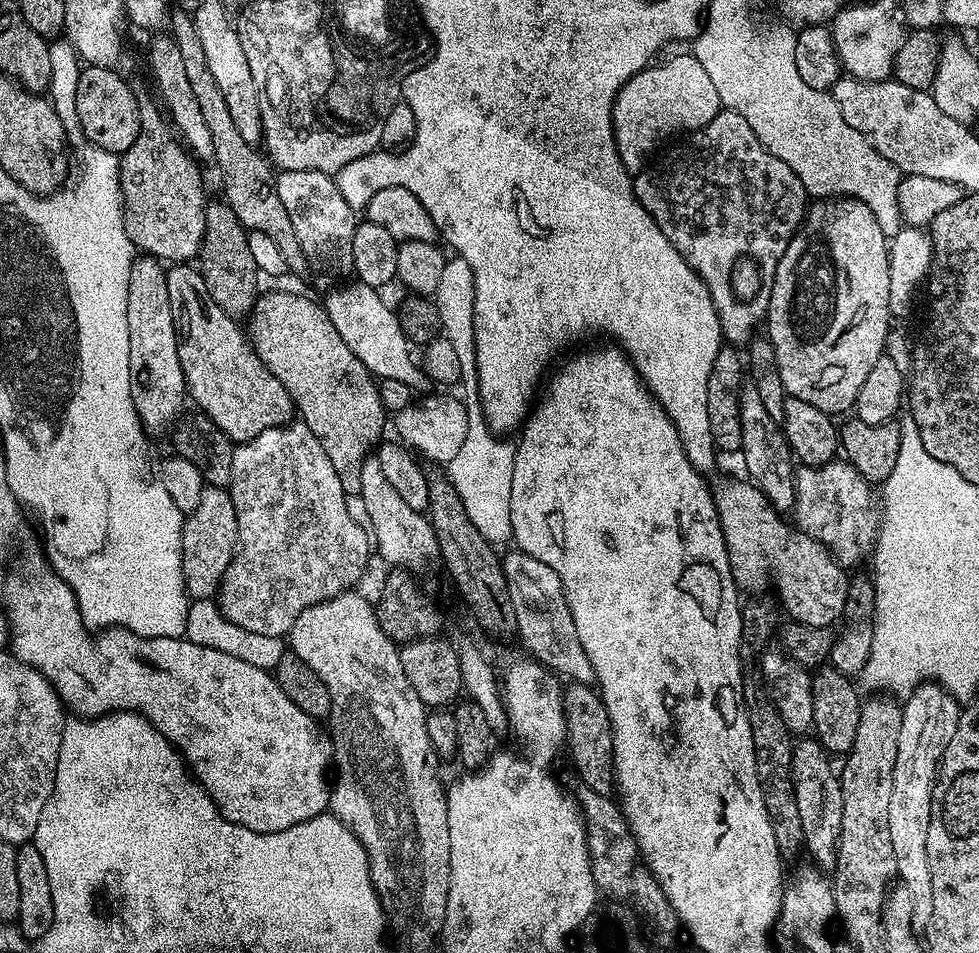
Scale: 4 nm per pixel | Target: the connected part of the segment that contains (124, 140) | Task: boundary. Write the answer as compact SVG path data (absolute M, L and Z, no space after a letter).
M90 64L80 69L78 78L78 122L84 131L87 143L100 146L102 150L110 150L123 154L134 146L134 138L140 133L141 97L120 77L121 73L114 68L103 68Z

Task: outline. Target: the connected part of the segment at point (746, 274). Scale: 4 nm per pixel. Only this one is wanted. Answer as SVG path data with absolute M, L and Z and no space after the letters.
M722 110L706 127L700 128L697 132L693 132L687 138L681 140L684 141L665 160L658 161L659 159L657 159L643 172L635 173L632 182L632 193L638 198L638 202L642 202L642 206L650 214L650 218L654 218L654 222L658 222L658 230L662 230L662 234L666 234L670 246L674 246L674 250L678 250L678 254L682 254L682 258L686 258L688 265L702 278L706 290L710 290L714 310L720 319L720 330L723 339L729 345L744 346L757 335L756 327L759 324L761 327L765 323L768 307L770 306L770 294L774 286L776 267L786 250L786 246L794 238L794 234L800 229L808 214L810 207L808 189L804 187L804 183L798 178L798 174L794 174L794 170L790 170L790 166L786 166L786 162L782 162L782 158L774 158L774 154L770 154L766 150L766 146L762 146L762 142L758 142L754 130L750 130L749 124L746 123L746 118L742 118L742 114L737 112Z

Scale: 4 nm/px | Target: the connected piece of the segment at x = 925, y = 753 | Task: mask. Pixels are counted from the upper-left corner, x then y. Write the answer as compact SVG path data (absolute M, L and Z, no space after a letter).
M925 682L903 701L902 730L898 734L898 758L894 762L894 786L890 790L890 843L894 846L896 875L912 899L912 926L927 929L934 902L930 894L930 862L926 858L926 834L930 830L932 795L936 789L940 759L960 721L961 701L935 682Z

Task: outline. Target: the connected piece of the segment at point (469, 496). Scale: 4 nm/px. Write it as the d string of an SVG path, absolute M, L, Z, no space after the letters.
M479 391L463 393L462 396L468 411L468 429L458 454L450 458L446 465L446 475L454 486L462 506L466 510L466 518L474 522L478 534L486 538L493 546L509 543L512 540L510 526L510 481L514 479L515 447L507 444L503 435L497 434L484 417L484 407L480 405Z

